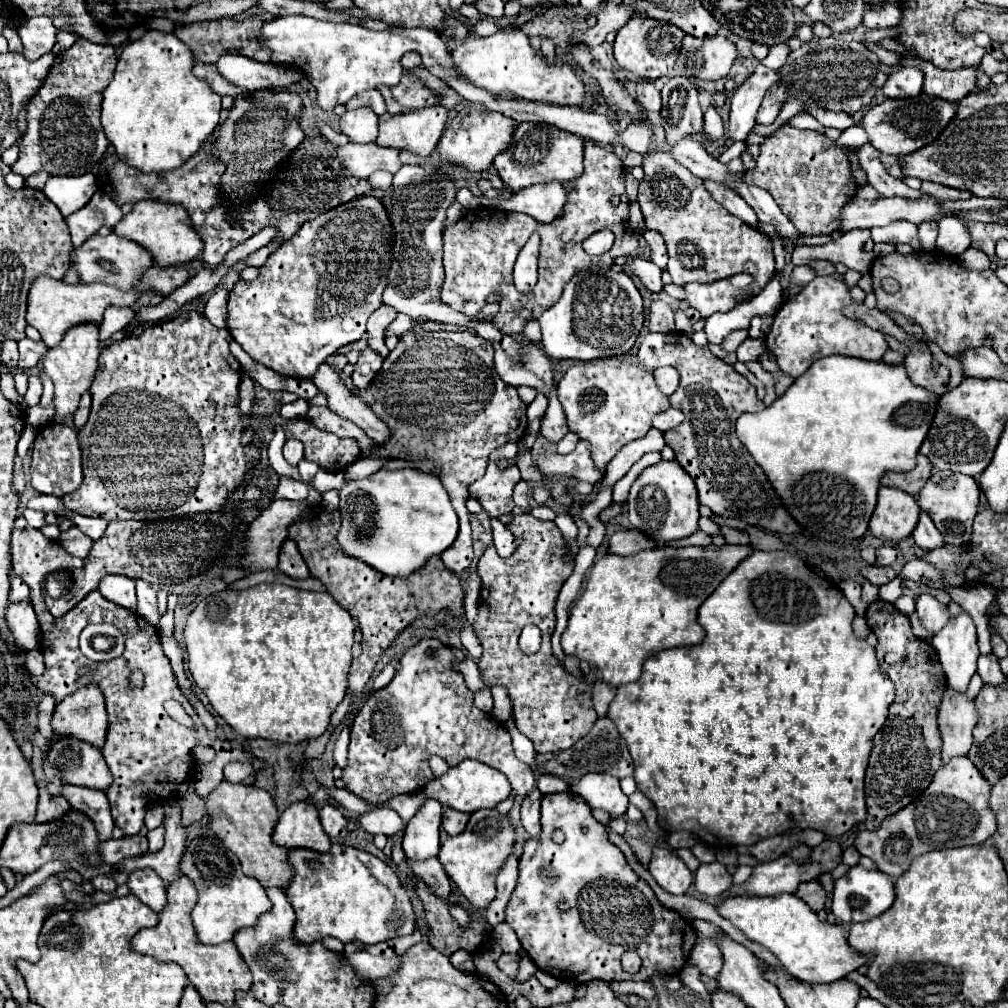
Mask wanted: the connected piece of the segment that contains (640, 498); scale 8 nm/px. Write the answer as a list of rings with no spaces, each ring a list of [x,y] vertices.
[[[659,461],[647,467],[631,487],[629,499],[629,521],[633,529],[639,529],[645,537],[653,539],[659,547],[669,541],[679,541],[693,535],[699,527],[699,497],[693,479],[679,467],[677,461]]]

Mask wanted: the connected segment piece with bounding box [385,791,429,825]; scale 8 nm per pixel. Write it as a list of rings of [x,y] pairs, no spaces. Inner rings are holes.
[[[419,791],[417,795],[413,793],[413,795],[397,795],[395,799],[391,799],[391,803],[387,803],[385,807],[393,807],[397,813],[399,813],[399,817],[403,819],[403,825],[407,825],[409,823],[409,819],[415,815],[415,811],[427,801],[429,797],[423,793],[423,791]]]

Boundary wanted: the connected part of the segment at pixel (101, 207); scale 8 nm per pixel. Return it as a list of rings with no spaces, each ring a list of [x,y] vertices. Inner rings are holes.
[[[97,191],[83,209],[79,209],[77,213],[65,217],[65,221],[67,221],[67,227],[71,231],[71,241],[77,247],[89,235],[97,233],[103,225],[105,227],[117,225],[121,217],[123,217],[123,213],[113,203],[113,199],[109,195],[105,195],[103,191]]]

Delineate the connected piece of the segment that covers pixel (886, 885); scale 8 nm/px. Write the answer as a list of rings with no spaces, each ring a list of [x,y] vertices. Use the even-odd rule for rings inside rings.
[[[855,865],[849,869],[849,873],[845,877],[835,881],[831,913],[843,925],[861,923],[861,921],[869,921],[869,919],[881,915],[883,911],[887,911],[893,905],[893,899],[895,899],[895,889],[893,889],[893,881],[889,875],[885,875],[881,871],[867,871],[861,865]]]

